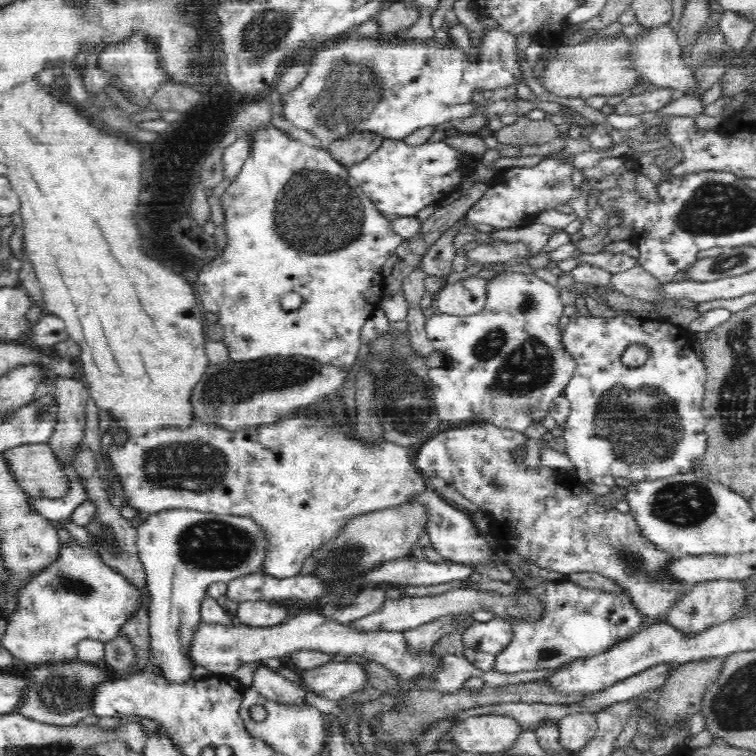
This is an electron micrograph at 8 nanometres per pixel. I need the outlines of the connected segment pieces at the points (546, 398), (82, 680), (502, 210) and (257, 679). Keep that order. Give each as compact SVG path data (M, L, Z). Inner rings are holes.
M495 267L495 271L494 278L486 281L485 306L479 314L456 317L429 312L425 324L427 339L434 350L446 353L450 365L430 369L428 377L433 387L438 417L443 425L486 421L524 434L528 426L544 419L550 403L564 393L577 364L564 349L557 327L565 308L558 288L537 278L534 273L523 274L519 269L506 267Z
M79 659L27 662L20 677L23 678L23 689L20 706L15 709L15 714L64 729L81 725L88 716L95 716L95 700L100 686L116 678L108 662L95 663Z
M551 158L542 159L536 166L531 166L530 168L513 166L498 171L497 176L490 187L485 190L484 196L468 210L466 218L468 218L472 224L485 223L498 230L523 227L524 225L529 224L543 208L554 208L557 204L566 205L566 202L578 197L580 189L572 187L571 174L571 161Z
M265 664L254 676L251 685L268 702L277 702L282 706L306 707L306 692L298 684L291 682Z

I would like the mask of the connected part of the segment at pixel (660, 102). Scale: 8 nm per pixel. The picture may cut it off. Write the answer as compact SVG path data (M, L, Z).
M655 87L652 90L642 90L624 99L614 107L612 114L616 116L639 116L646 112L657 112L672 100L675 93Z

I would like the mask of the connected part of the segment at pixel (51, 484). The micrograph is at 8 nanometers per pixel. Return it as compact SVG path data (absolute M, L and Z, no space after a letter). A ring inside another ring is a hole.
M47 443L27 444L1 453L9 475L18 490L29 498L63 497L67 479L56 465Z

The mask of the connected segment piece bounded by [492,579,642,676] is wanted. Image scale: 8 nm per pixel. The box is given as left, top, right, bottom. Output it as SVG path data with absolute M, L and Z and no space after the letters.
M565 579L541 583L528 593L539 595L547 602L547 617L535 626L523 622L511 623L514 632L510 644L495 654L492 670L496 674L514 676L518 672L568 665L572 660L610 649L618 641L632 636L642 622L638 610L627 598L581 590Z

